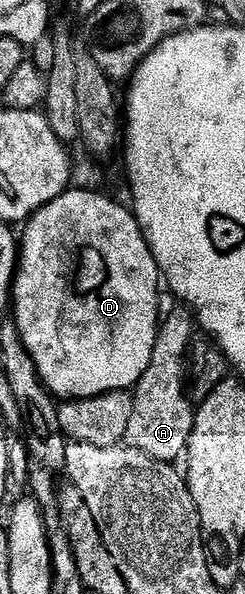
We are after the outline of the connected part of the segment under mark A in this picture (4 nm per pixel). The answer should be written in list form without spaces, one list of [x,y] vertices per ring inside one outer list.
[[[182,307],[161,320],[148,367],[132,389],[133,409],[123,444],[161,463],[177,462],[186,452],[194,428],[194,407],[185,390],[185,356],[194,337],[194,321]]]

